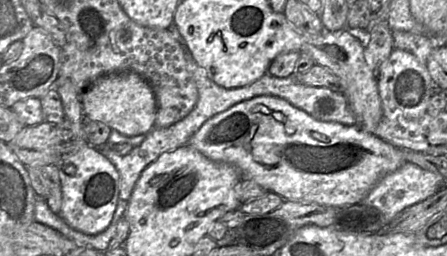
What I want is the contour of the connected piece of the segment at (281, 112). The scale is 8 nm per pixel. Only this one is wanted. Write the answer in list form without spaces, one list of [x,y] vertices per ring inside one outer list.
[[[273,96],[242,101],[215,115],[201,126],[187,145],[211,160],[235,166],[243,179],[251,179],[285,200],[336,207],[361,203],[382,178],[406,162],[403,149],[375,136],[359,124],[346,126],[319,121]]]

